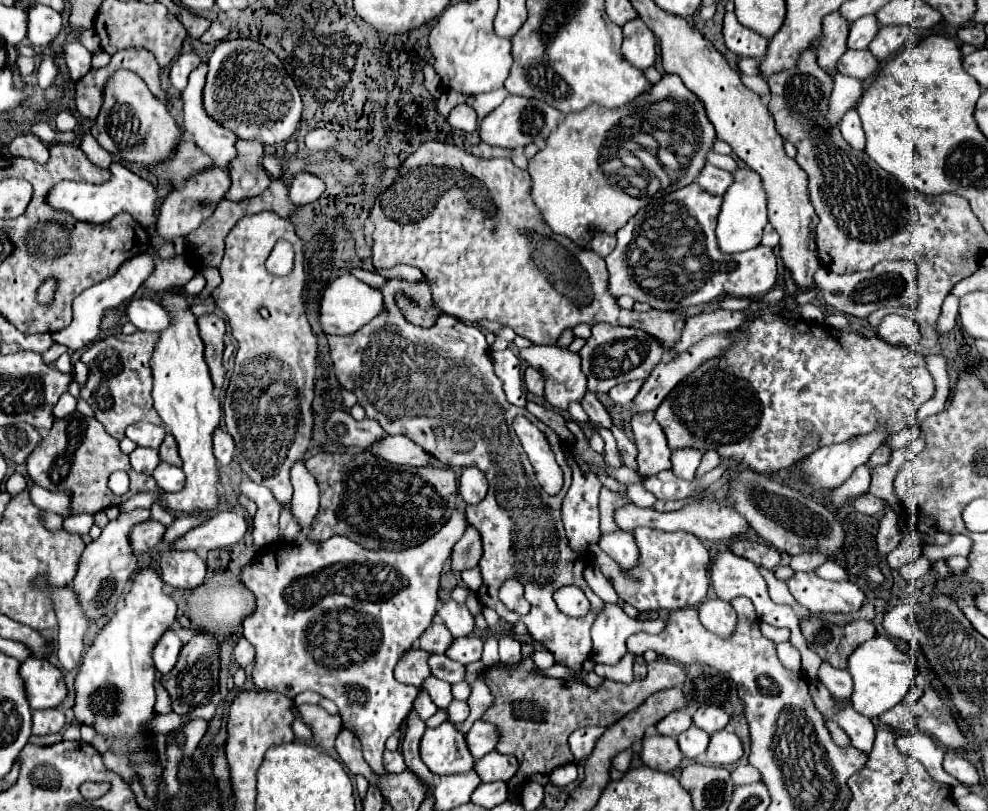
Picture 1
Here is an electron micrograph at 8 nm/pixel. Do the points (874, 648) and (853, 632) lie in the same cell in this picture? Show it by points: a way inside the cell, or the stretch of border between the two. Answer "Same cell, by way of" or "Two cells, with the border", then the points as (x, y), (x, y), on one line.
Two cells, with the border (847, 670), (848, 660), (853, 651), (861, 643), (868, 641), (876, 634)

